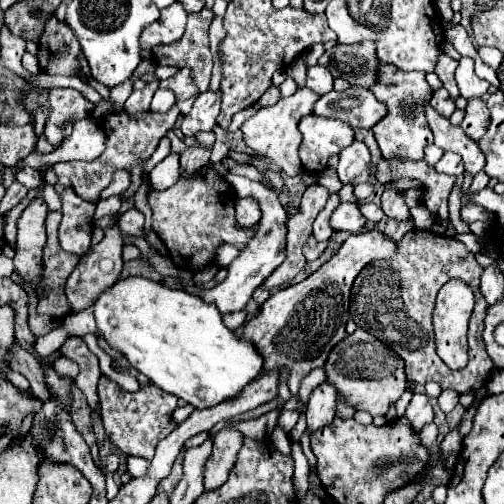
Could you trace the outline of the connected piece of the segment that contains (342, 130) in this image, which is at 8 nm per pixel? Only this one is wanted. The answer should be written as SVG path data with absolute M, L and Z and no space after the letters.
M308 115L300 121L302 145L300 161L306 171L322 173L332 155L338 155L344 147L352 145L354 129L338 119L324 119Z

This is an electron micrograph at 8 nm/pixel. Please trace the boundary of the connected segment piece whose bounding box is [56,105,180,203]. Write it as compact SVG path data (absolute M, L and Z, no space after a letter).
M174 105L168 113L154 113L154 111L148 111L148 113L138 113L138 115L128 115L126 111L122 113L110 113L106 117L106 151L94 159L94 161L70 161L70 163L58 163L56 165L56 175L62 177L66 175L70 181L72 181L72 189L76 191L76 195L80 195L82 199L86 201L92 201L96 203L98 201L98 195L104 187L110 185L112 181L112 173L116 169L130 169L130 175L132 175L132 185L128 187L128 191L122 193L122 197L132 197L140 185L140 175L142 175L142 161L146 161L158 141L176 125L176 119L180 115L180 109L178 105Z

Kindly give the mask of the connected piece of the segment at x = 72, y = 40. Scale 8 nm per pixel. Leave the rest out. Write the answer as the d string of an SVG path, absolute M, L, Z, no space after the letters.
M56 17L48 19L38 45L38 61L44 73L68 77L78 75L80 45L68 25L64 25L64 21L56 21Z

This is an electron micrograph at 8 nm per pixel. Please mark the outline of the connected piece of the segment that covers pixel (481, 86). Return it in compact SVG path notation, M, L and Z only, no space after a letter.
M462 57L458 61L458 69L456 69L456 83L458 83L458 89L460 89L460 95L464 99L470 99L474 95L482 97L490 83L480 79L476 73L474 73L474 61L470 57Z

